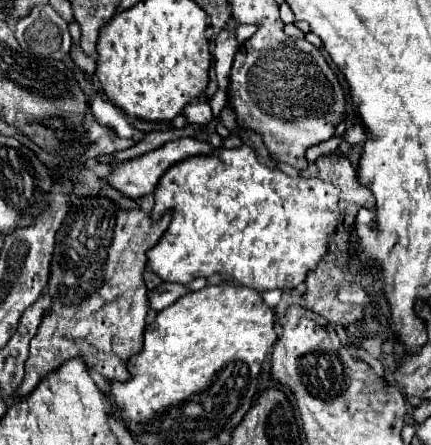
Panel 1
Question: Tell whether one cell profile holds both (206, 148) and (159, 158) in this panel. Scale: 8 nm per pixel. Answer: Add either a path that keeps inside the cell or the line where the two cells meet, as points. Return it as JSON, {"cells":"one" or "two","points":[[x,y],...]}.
{"cells":"one","points":[[182,150]]}

